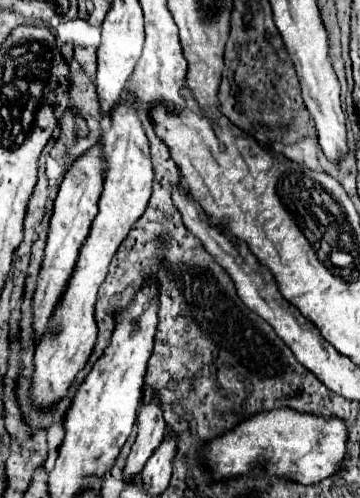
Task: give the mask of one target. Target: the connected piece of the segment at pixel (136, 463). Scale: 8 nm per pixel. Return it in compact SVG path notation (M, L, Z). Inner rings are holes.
M148 400L146 404L140 406L138 410L138 436L136 442L132 444L132 452L126 460L124 466L124 480L134 482L146 460L154 454L154 448L164 440L164 418L162 418L162 408L154 400Z

